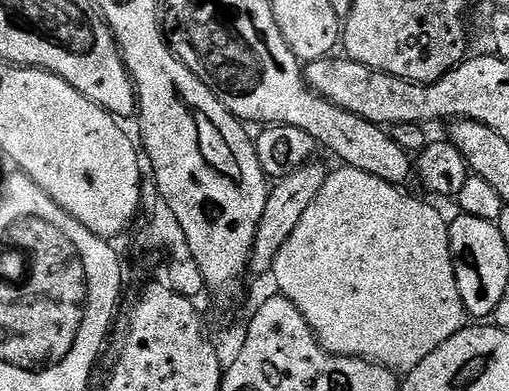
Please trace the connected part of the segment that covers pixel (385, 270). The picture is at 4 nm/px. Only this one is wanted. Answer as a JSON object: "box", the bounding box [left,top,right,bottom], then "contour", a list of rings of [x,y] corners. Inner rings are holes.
{"box":[271,167,467,375],"contour":[[[337,167],[337,170],[326,176],[319,195],[315,195],[315,203],[303,211],[303,219],[295,231],[279,247],[273,260],[271,276],[277,280],[276,292],[286,297],[303,315],[303,319],[317,336],[317,341],[329,353],[340,357],[362,357],[364,361],[374,361],[377,365],[386,365],[398,375],[404,375],[414,369],[435,347],[447,343],[451,335],[455,335],[467,324],[467,314],[463,307],[463,299],[459,299],[459,287],[455,283],[455,271],[451,267],[451,247],[449,246],[449,226],[446,218],[441,218],[441,213],[433,205],[420,201],[417,197],[408,197],[404,188],[387,183],[383,179],[375,179],[375,175],[367,175],[367,171]]]}

